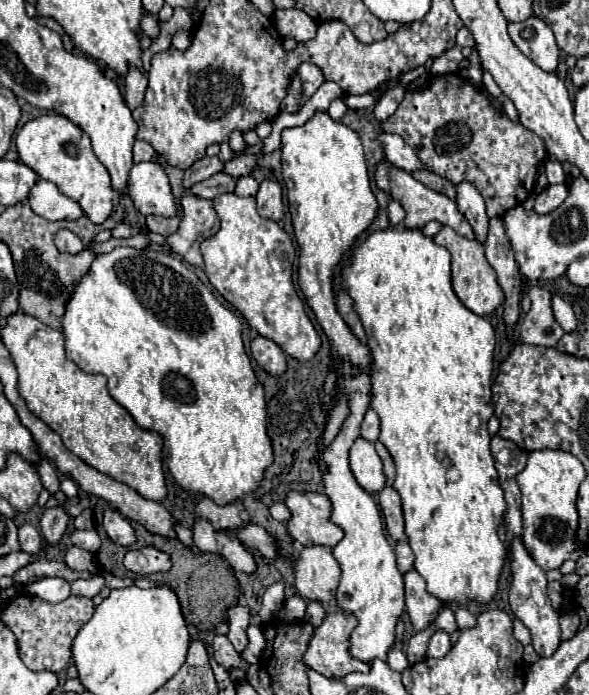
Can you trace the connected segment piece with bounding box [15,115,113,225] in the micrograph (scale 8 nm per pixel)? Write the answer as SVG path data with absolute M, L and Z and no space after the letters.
M43 115L25 123L15 137L19 159L41 179L53 181L59 191L71 197L83 209L83 215L101 225L113 211L113 187L109 171L95 157L89 137L63 115Z

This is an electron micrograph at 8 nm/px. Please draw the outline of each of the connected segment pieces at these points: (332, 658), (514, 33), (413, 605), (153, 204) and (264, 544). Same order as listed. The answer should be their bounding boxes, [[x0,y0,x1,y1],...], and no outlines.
[[303,611,369,677],[509,17,559,73],[403,571,441,631],[127,161,177,217],[235,525,277,557]]

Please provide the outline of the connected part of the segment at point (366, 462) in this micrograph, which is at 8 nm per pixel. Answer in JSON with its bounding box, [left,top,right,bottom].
[349,437,385,493]

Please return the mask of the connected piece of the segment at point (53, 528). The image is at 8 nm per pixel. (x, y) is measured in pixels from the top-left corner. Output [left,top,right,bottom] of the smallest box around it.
[41,507,69,545]

